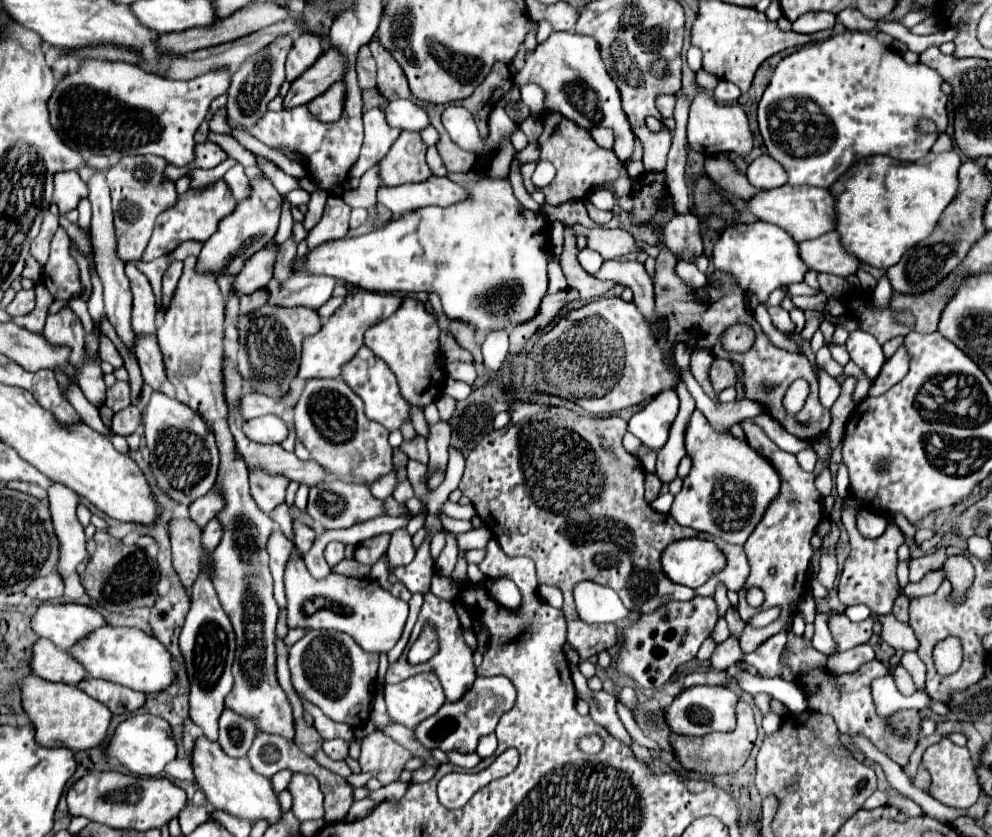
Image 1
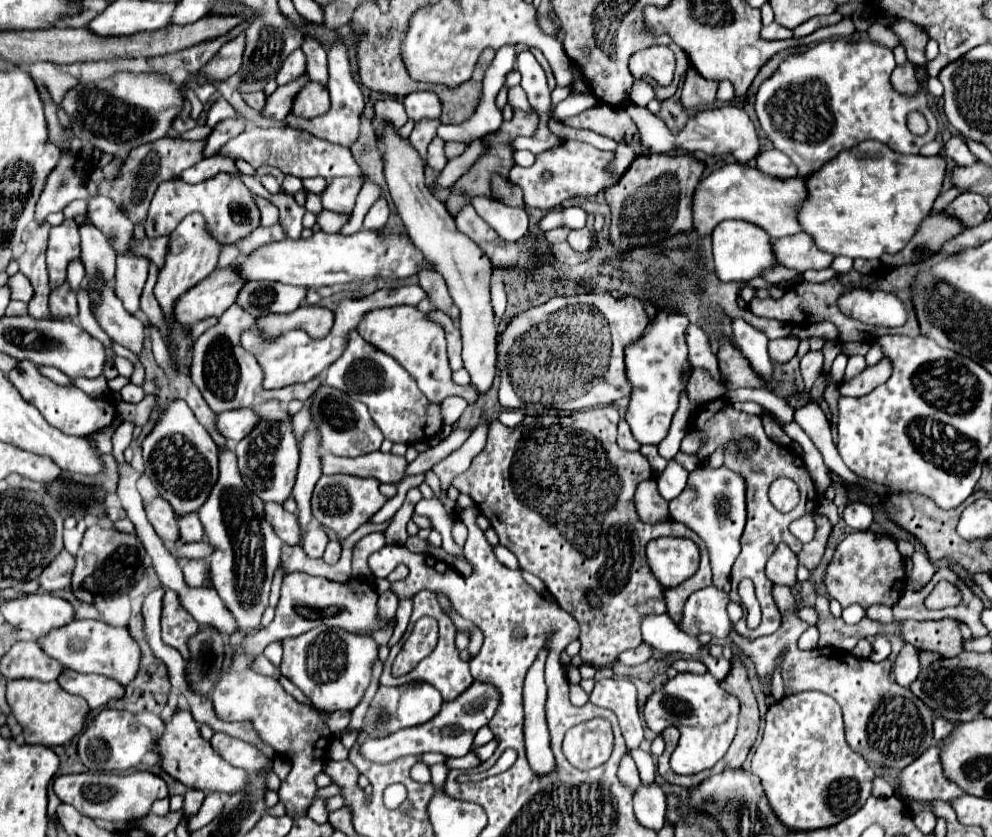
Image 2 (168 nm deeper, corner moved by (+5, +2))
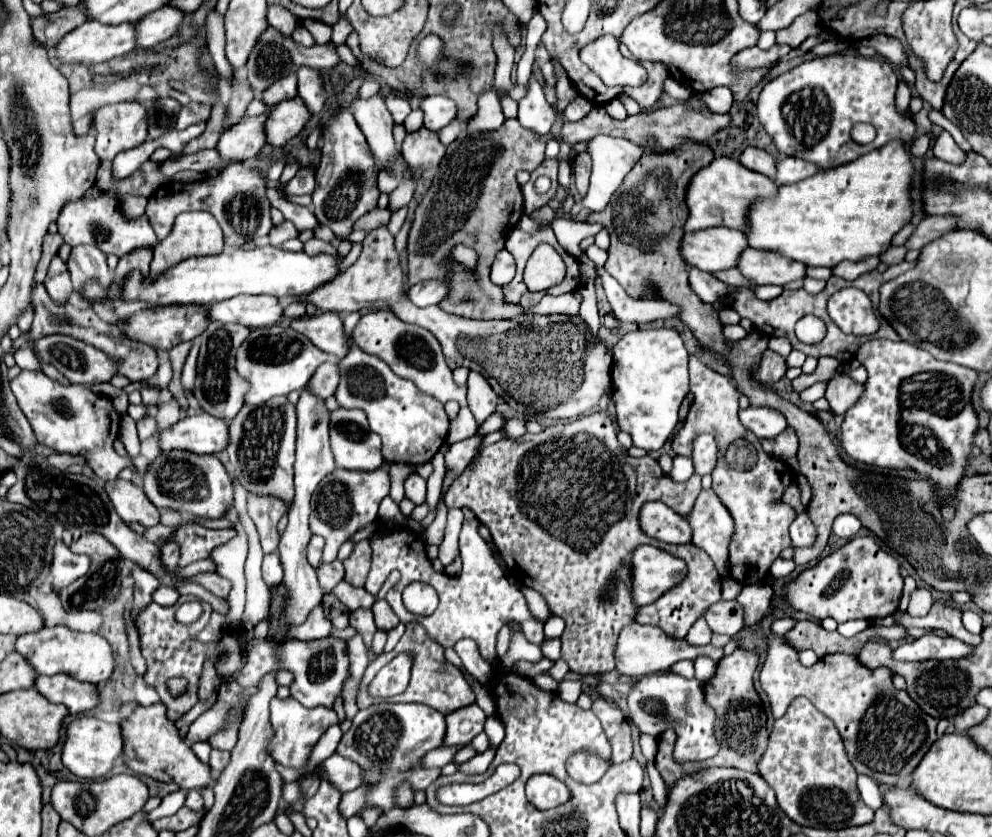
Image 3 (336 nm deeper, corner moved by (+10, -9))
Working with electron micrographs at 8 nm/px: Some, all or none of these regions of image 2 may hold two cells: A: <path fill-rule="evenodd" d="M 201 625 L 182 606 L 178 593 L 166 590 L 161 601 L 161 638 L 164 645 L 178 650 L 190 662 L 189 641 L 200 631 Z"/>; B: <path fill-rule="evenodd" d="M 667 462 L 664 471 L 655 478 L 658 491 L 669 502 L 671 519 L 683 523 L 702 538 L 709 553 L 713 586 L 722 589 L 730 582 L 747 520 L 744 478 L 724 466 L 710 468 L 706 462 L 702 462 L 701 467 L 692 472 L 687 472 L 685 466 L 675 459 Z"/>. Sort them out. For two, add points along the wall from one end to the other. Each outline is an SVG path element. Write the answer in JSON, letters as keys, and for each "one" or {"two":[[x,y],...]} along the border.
{"A":"one","B":{"two":[[689,472],[681,493],[677,494],[669,502]]}}

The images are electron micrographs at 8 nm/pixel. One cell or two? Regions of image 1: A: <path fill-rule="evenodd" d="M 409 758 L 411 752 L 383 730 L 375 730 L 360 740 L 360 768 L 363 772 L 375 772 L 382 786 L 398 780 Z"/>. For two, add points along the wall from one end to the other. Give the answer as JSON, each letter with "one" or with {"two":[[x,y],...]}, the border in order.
{"A":"one"}

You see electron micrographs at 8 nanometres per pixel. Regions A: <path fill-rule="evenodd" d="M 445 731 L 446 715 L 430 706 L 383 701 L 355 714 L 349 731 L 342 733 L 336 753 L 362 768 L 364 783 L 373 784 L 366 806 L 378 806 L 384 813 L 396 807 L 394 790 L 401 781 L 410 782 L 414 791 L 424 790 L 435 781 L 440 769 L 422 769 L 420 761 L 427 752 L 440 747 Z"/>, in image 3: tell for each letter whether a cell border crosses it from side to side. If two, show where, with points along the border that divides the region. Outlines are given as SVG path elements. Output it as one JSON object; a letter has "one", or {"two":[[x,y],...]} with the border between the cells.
{"A":"one"}

